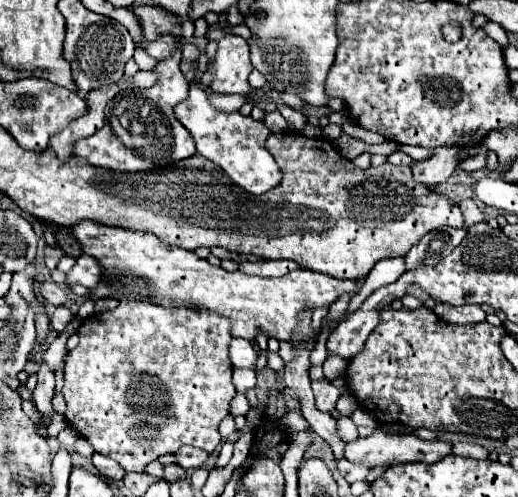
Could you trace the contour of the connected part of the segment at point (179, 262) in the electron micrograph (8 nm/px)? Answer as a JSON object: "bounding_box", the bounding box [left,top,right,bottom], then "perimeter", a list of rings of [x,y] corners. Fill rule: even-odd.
{"bounding_box":[72,222,358,340],"perimeter":[[[80,222],[72,228],[74,236],[78,238],[78,242],[82,244],[84,254],[94,256],[100,260],[102,264],[102,282],[98,284],[98,288],[92,292],[92,298],[102,298],[102,296],[110,296],[110,298],[124,298],[128,296],[128,300],[134,298],[152,298],[154,302],[162,302],[162,304],[170,304],[170,300],[180,300],[180,302],[188,302],[194,304],[198,308],[210,308],[216,310],[224,316],[230,316],[232,320],[232,336],[236,338],[246,338],[246,340],[254,340],[260,332],[264,332],[266,336],[272,336],[276,340],[290,340],[296,326],[298,326],[298,318],[302,312],[310,312],[316,308],[324,308],[334,304],[340,296],[356,292],[358,282],[356,280],[340,280],[340,278],[332,278],[326,274],[318,274],[312,270],[292,270],[286,276],[280,278],[262,278],[262,276],[250,276],[250,274],[242,274],[242,272],[226,272],[220,266],[212,266],[206,260],[200,260],[194,252],[190,250],[182,250],[178,246],[170,246],[160,242],[154,234],[148,232],[132,232],[132,230],[124,230],[124,228],[110,228],[110,226],[102,226],[96,222]]]}

